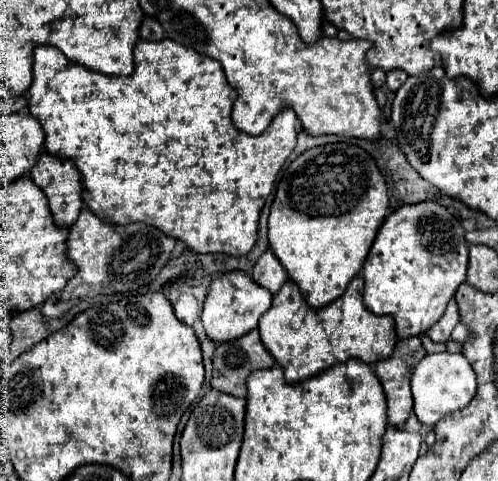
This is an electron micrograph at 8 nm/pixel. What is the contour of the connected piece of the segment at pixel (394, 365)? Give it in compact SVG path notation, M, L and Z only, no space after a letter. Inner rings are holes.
M419 337L399 339L389 359L375 363L375 373L387 397L387 415L393 427L401 427L413 411L411 399L411 369L425 357Z

